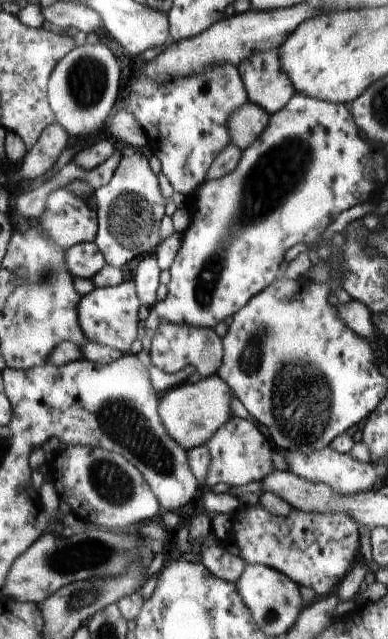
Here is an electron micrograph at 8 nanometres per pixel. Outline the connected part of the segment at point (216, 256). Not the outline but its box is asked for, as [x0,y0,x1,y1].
[138,93,372,393]

